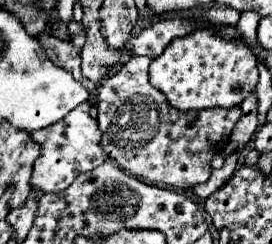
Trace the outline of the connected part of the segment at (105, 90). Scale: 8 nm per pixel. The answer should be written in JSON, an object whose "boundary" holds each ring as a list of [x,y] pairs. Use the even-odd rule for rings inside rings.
{"boundary":[[[130,57],[118,73],[102,81],[96,103],[102,131],[100,147],[108,153],[110,163],[140,177],[140,181],[192,189],[210,177],[210,159],[226,149],[228,137],[242,117],[242,109],[240,105],[236,109],[204,111],[180,111],[172,107],[148,81],[150,61],[150,57]]]}

